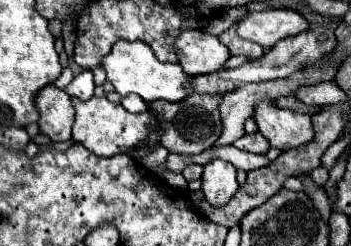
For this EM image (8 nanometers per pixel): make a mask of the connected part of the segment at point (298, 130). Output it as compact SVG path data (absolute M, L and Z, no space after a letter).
M263 98L255 104L253 120L257 122L259 132L271 142L271 146L289 150L313 140L311 116L283 110L271 98Z

